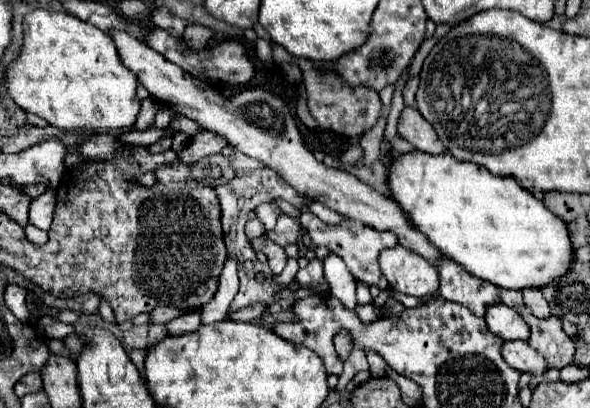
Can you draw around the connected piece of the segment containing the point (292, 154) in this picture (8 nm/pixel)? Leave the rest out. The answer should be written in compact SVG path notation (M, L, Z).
M114 31L112 39L116 43L118 55L122 63L138 77L138 81L148 89L150 97L154 97L158 103L164 103L172 107L176 113L182 113L184 117L196 121L200 127L218 133L224 137L232 147L242 151L248 157L254 157L262 161L266 167L276 171L290 187L294 187L298 193L306 195L310 201L322 203L328 209L336 211L344 219L366 223L368 227L374 227L376 231L392 231L396 233L402 247L420 253L426 261L434 263L442 253L426 241L426 237L416 231L398 203L394 203L390 197L380 195L366 183L362 183L356 175L346 173L342 169L326 167L324 163L316 161L314 155L304 147L304 141L300 137L300 131L288 111L288 107L282 103L282 99L262 91L262 89L246 89L240 91L234 97L224 97L220 91L216 91L212 85L206 85L198 81L196 77L182 71L178 65L166 61L162 55L158 55L154 49L146 47L146 43L140 43L138 39L130 37L128 33Z

